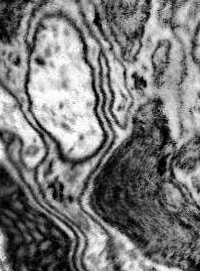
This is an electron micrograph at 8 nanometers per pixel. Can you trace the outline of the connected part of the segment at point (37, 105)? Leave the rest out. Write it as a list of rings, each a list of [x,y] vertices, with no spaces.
[[[47,17],[37,31],[29,65],[27,93],[37,123],[57,141],[63,159],[79,163],[93,157],[105,143],[105,131],[95,113],[97,95],[79,31],[63,17]]]

